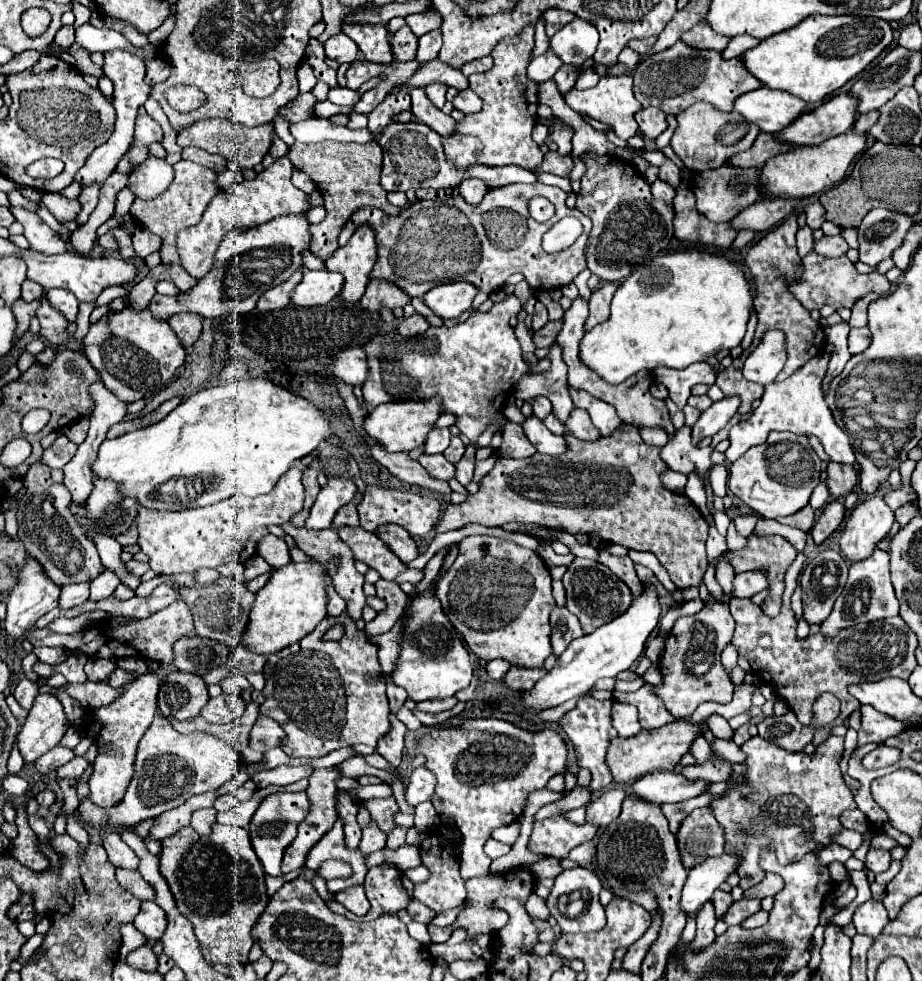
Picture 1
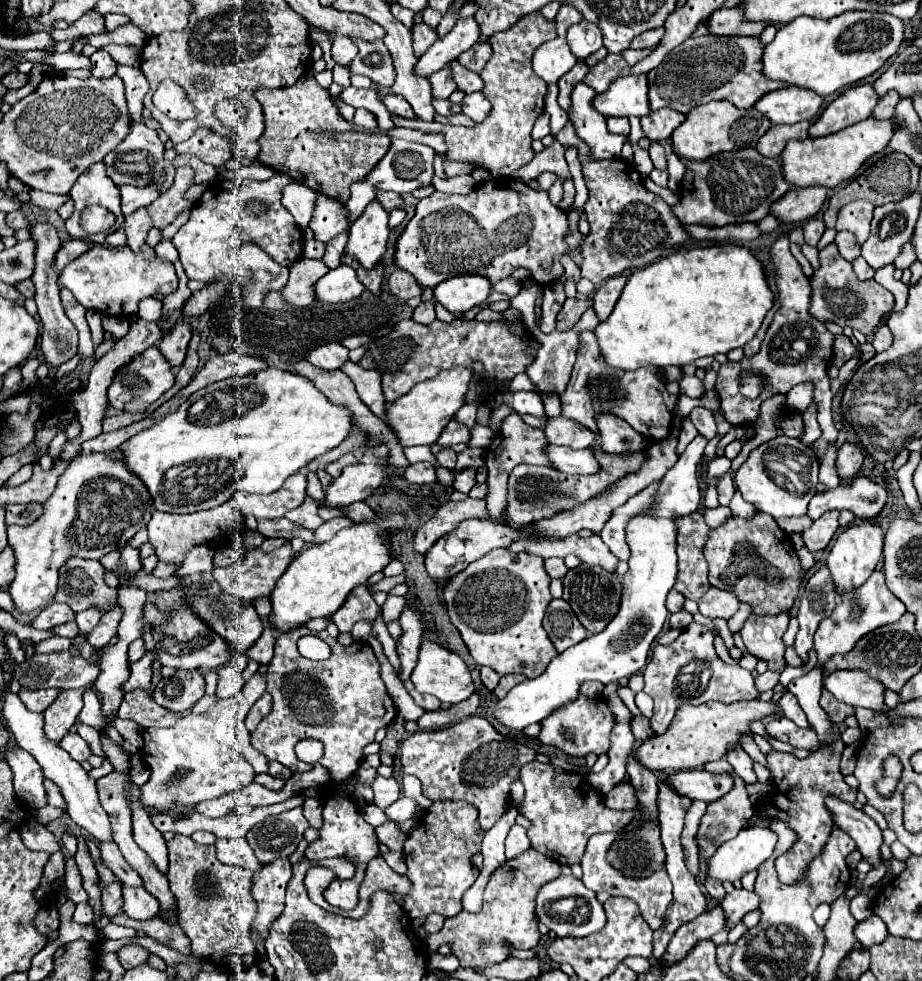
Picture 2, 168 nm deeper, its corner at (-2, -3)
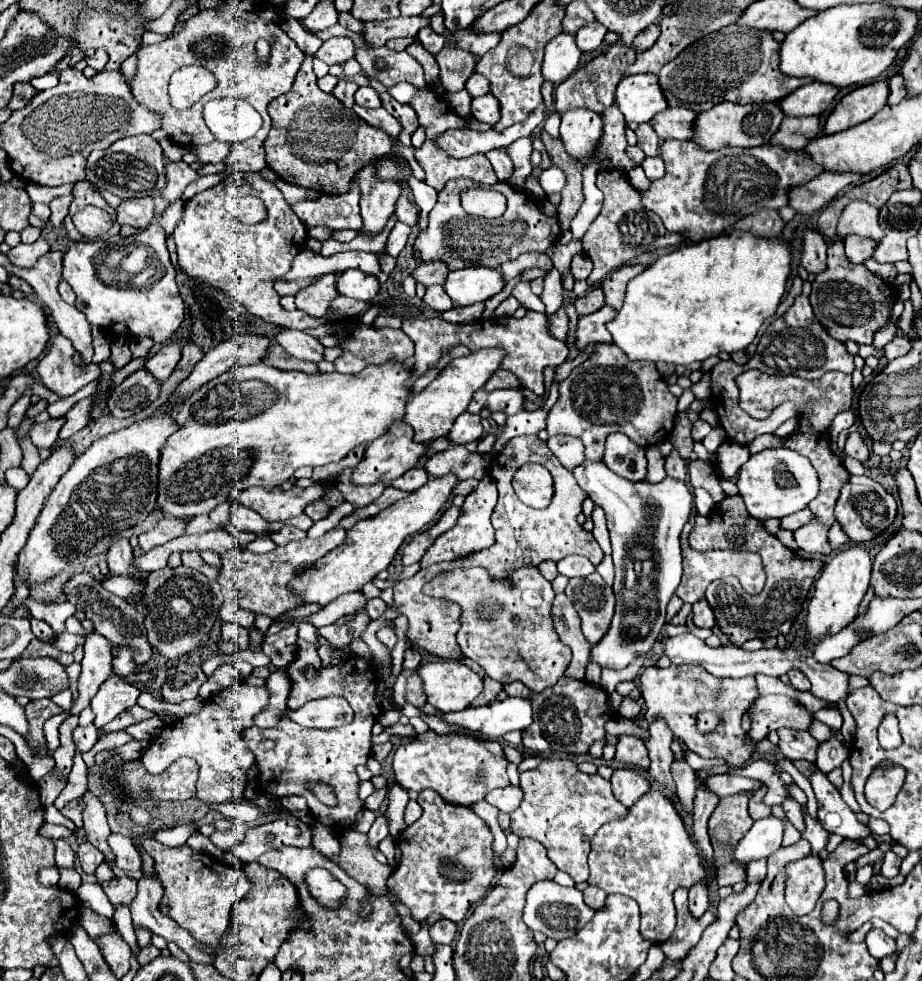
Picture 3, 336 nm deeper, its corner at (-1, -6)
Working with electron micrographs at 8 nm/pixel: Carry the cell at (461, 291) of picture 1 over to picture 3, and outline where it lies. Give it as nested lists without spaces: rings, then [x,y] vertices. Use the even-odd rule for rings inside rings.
[[[471,265],[465,269],[451,271],[445,281],[445,291],[451,301],[459,305],[473,305],[491,299],[505,287],[503,273],[493,267]]]

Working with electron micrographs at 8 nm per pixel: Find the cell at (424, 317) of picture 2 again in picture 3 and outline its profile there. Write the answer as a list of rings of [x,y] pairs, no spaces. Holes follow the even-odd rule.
[[[431,285],[423,299],[435,311],[447,311],[447,309],[453,307],[453,303],[451,303],[451,299],[449,299],[449,295],[447,295],[443,285]]]

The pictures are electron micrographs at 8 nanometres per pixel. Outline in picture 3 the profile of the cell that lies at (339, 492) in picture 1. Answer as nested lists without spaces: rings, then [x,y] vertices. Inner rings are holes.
[[[399,421],[381,439],[375,439],[373,443],[369,443],[369,447],[365,449],[363,461],[353,471],[353,483],[373,485],[373,483],[379,483],[381,479],[385,483],[391,483],[393,479],[401,477],[405,471],[413,469],[417,465],[417,461],[421,457],[425,457],[427,453],[429,453],[429,445],[427,443],[415,443],[413,441],[413,427],[407,425],[405,421]]]

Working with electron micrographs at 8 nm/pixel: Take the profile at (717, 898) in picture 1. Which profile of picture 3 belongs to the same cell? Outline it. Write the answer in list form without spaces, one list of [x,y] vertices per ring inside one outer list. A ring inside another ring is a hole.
[[[697,777],[697,789],[695,789],[695,801],[693,801],[693,805],[695,805],[695,809],[693,809],[693,839],[699,845],[703,857],[709,865],[713,865],[713,847],[711,847],[709,835],[707,835],[707,821],[717,805],[717,801],[719,801],[719,797],[715,793],[711,793],[709,789],[705,789],[701,779]]]

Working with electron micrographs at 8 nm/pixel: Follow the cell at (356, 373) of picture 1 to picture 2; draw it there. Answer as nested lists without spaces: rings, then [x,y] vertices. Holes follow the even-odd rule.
[[[328,342],[322,344],[322,348],[314,348],[314,352],[310,352],[306,358],[316,368],[330,372],[330,370],[340,370],[348,362],[348,352],[350,350],[346,346],[338,342]]]

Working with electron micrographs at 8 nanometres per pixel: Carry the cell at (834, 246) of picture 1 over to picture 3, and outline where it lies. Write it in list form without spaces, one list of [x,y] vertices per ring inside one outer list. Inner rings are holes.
[[[849,235],[845,237],[845,253],[851,263],[865,263],[873,257],[873,251],[877,247],[877,241],[871,237],[861,235]]]

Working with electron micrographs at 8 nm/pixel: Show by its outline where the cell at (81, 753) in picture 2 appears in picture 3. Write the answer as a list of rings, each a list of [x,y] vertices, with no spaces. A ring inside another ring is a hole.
[[[91,723],[87,727],[77,727],[73,731],[73,741],[77,745],[77,751],[81,751],[81,753],[89,751],[97,743],[97,739],[99,739],[99,731],[97,731],[95,723]]]

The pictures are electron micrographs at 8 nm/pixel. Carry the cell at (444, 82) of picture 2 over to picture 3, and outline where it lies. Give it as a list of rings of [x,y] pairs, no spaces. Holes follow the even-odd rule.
[[[445,45],[435,59],[441,67],[441,83],[449,93],[465,89],[465,83],[475,73],[475,65],[479,61],[473,53],[449,45]]]

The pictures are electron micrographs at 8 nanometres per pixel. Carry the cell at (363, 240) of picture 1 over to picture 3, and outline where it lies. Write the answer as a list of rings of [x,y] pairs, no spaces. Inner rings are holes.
[[[377,161],[367,163],[353,177],[361,191],[361,217],[363,229],[359,235],[375,235],[379,233],[389,215],[395,211],[395,203],[401,195],[401,185],[395,179],[379,179],[377,177]]]

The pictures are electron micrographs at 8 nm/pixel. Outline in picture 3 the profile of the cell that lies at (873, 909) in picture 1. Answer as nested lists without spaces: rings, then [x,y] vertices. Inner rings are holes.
[[[873,929],[869,935],[867,935],[867,947],[869,947],[869,953],[875,957],[875,959],[883,959],[887,955],[893,955],[897,953],[897,943],[895,939],[887,937],[881,929]]]

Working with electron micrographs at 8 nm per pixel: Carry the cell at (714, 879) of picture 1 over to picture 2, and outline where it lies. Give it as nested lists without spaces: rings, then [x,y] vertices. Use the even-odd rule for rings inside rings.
[[[744,828],[736,838],[724,842],[708,860],[706,878],[720,882],[742,880],[744,874],[756,870],[772,854],[774,844],[776,836],[770,828]]]

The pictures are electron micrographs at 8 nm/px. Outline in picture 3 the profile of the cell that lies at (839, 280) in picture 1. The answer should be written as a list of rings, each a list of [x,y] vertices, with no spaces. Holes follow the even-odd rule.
[[[835,241],[827,249],[827,271],[815,277],[809,301],[819,323],[833,339],[841,343],[855,341],[857,345],[871,345],[875,333],[887,325],[897,293],[891,283],[873,275],[865,265],[849,263],[843,241]]]

